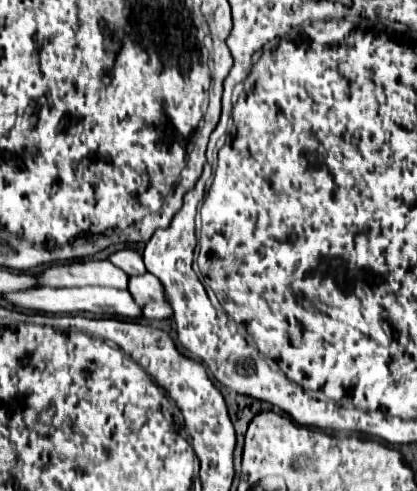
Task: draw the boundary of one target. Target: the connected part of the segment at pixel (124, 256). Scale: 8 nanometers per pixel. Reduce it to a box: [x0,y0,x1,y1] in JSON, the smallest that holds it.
[109,250,145,276]

